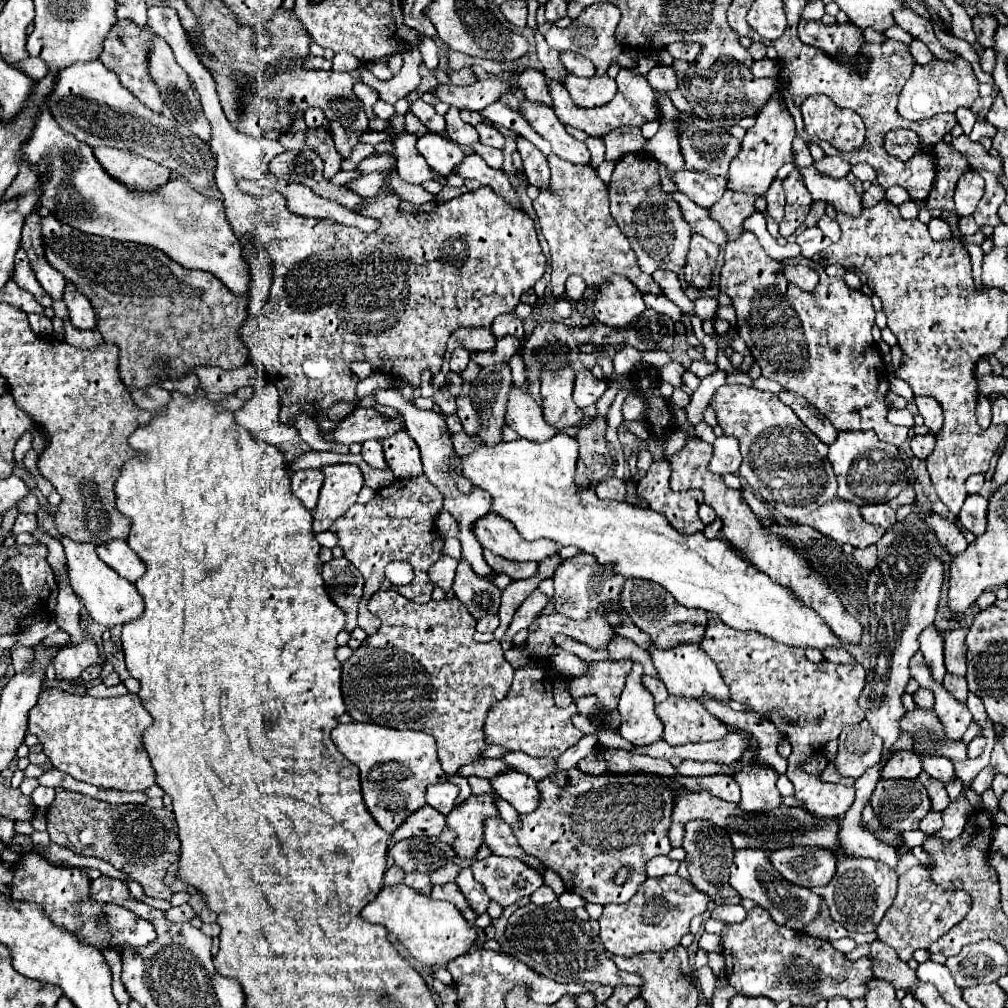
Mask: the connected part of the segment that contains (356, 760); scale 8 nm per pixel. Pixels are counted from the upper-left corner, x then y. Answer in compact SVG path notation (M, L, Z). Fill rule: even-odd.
M351 722L339 724L331 732L331 740L337 750L361 770L361 788L367 810L389 834L393 834L417 808L425 806L425 790L429 784L447 780L437 758L435 740L425 732Z

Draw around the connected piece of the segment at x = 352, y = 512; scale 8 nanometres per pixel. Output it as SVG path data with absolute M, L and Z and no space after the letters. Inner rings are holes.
M425 474L405 480L393 480L393 484L375 492L373 500L367 504L355 504L345 512L345 516L337 518L331 524L331 532L337 536L337 544L343 548L343 556L363 574L365 578L365 592L359 602L359 626L367 634L375 634L381 626L381 620L367 610L369 598L377 590L397 590L407 600L417 604L425 604L431 600L433 582L429 580L427 572L433 562L439 560L443 554L443 538L435 528L435 518L443 508L443 496L425 480ZM393 560L405 560L413 566L413 580L407 586L391 586L385 578L385 566Z

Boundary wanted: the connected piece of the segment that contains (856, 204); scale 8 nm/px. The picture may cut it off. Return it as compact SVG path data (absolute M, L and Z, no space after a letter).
M805 166L797 168L799 174L803 176L805 188L811 192L815 200L823 200L835 206L835 210L859 216L863 206L861 206L861 196L855 192L855 188L845 180L845 178L833 178L827 174L821 174L815 166Z

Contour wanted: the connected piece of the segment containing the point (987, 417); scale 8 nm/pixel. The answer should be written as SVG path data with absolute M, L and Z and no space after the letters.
M979 396L977 402L977 422L981 428L989 428L991 424L991 402L985 396Z

